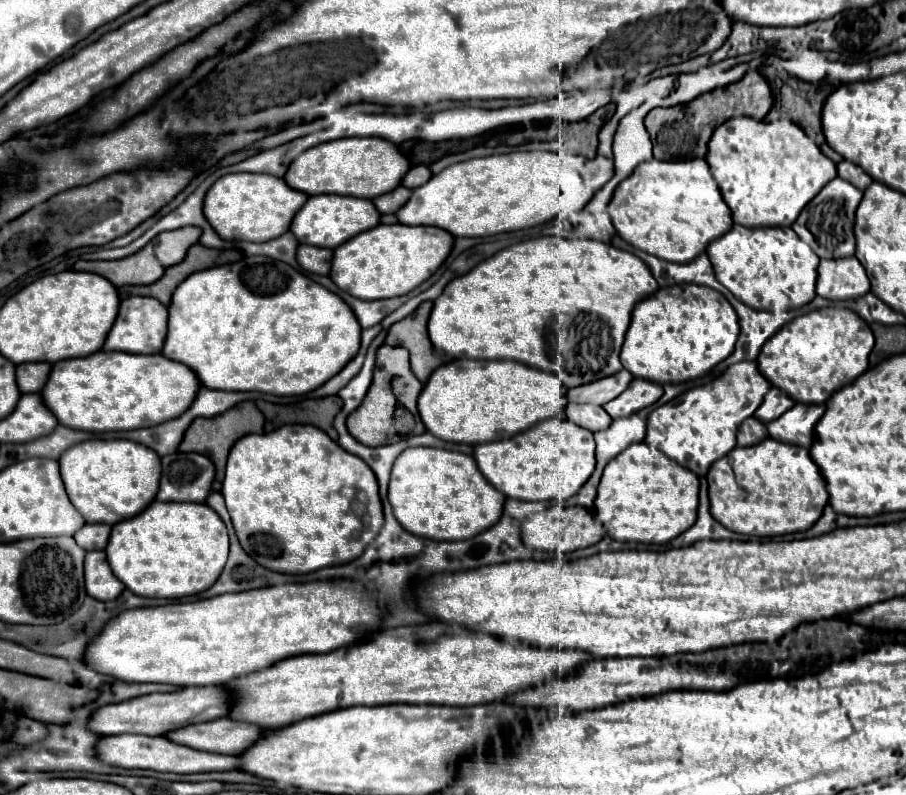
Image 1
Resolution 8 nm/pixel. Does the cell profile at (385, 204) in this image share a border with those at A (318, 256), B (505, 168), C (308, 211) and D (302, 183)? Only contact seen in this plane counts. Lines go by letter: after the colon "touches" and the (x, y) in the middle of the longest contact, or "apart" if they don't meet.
A: apart
B: touches (405, 203)
C: touches (375, 207)
D: touches (386, 192)

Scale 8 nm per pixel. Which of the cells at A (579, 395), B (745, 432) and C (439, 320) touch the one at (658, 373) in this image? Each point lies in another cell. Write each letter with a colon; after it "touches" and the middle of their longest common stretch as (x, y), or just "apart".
A: touches (628, 371)
B: apart
C: touches (629, 325)

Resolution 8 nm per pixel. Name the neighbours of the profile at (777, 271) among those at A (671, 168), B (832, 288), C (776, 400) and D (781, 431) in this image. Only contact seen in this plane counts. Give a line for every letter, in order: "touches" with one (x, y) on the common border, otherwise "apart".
A: touches (718, 237)
B: touches (816, 277)
C: apart
D: apart

